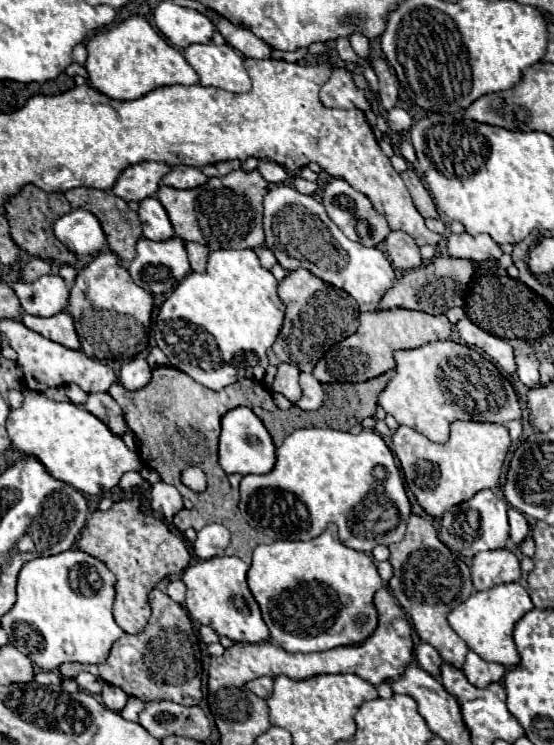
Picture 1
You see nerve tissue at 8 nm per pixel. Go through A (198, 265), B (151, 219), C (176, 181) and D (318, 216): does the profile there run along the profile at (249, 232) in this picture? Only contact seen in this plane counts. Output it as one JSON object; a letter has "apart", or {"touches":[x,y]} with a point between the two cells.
{"A":{"touches":[199,244]},"B":{"touches":[167,214]},"C":{"touches":[186,188]},"D":{"touches":[262,215]}}

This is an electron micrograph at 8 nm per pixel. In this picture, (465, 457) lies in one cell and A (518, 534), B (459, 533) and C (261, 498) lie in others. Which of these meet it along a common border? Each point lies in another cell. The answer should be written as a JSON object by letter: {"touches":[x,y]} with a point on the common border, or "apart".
{"A":"apart","B":{"touches":[467,500]},"C":{"touches":[398,464]}}

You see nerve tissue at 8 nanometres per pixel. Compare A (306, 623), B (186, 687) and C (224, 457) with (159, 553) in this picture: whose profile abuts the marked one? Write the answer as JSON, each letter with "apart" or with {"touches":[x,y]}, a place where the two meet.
{"A":"apart","B":{"touches":[150,614]},"C":"apart"}

